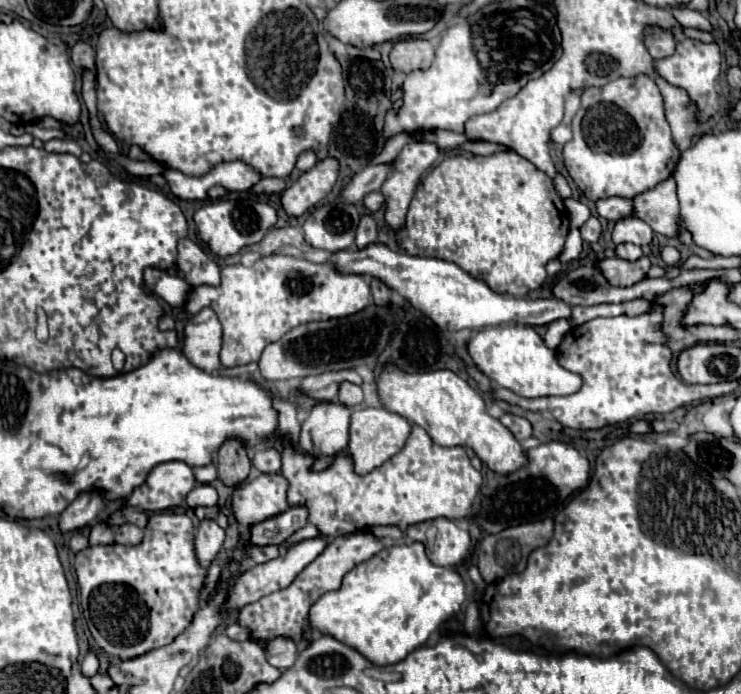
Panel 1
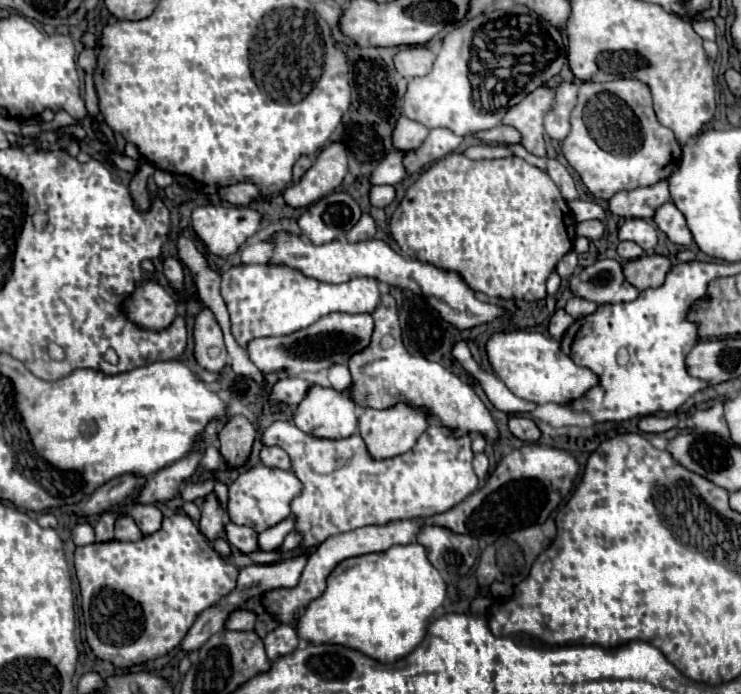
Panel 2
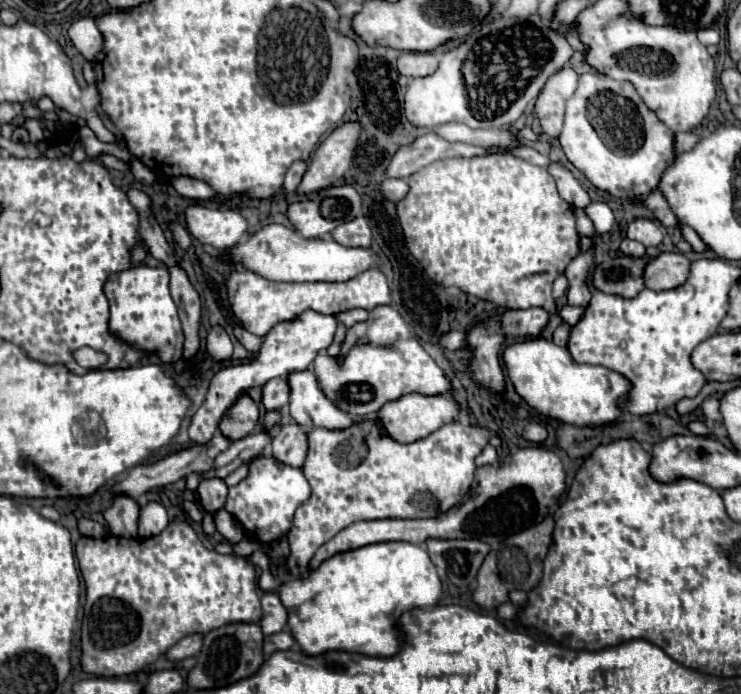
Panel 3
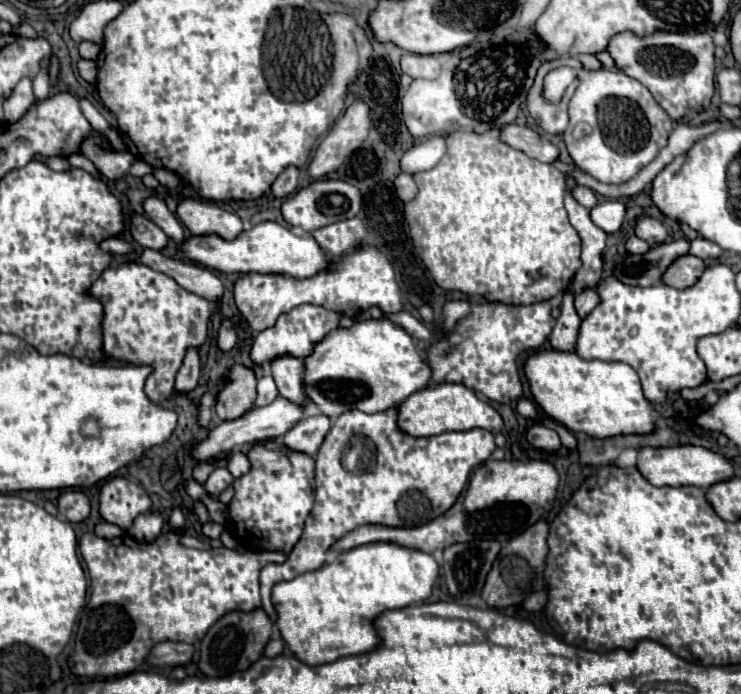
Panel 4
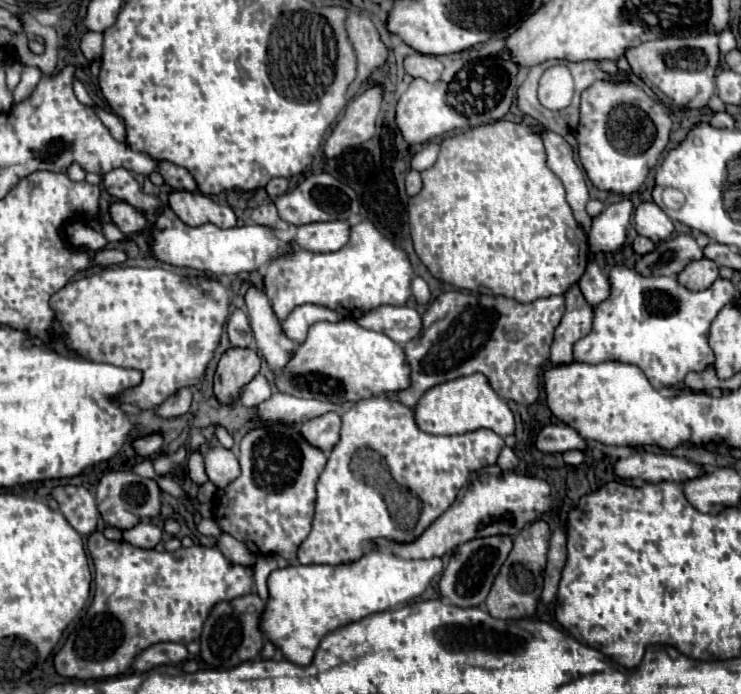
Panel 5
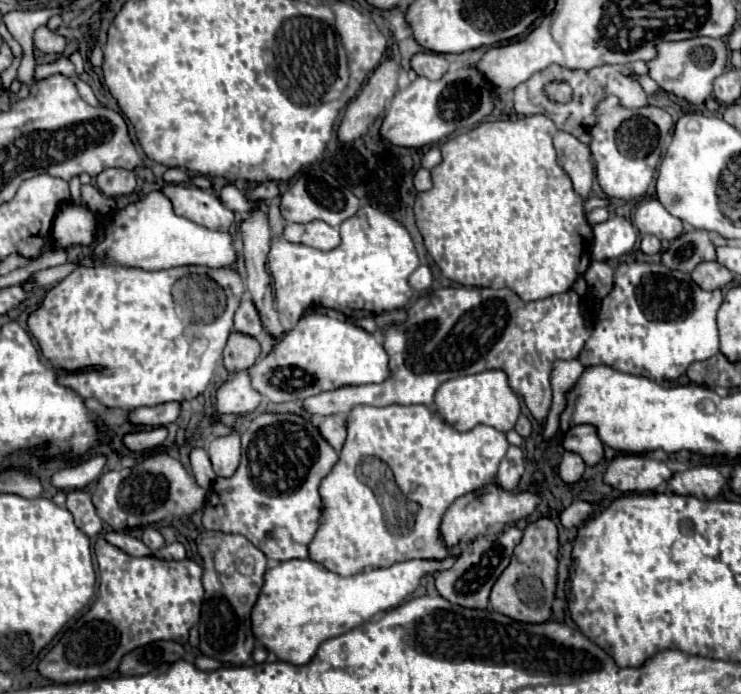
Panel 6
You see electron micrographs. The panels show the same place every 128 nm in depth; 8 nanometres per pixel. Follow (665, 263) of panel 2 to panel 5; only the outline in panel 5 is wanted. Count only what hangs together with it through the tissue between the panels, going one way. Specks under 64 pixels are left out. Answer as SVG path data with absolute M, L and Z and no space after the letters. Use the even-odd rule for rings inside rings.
M700 258L688 264L688 268L684 268L684 272L678 274L678 284L682 284L688 290L706 290L716 278L718 266L708 258Z

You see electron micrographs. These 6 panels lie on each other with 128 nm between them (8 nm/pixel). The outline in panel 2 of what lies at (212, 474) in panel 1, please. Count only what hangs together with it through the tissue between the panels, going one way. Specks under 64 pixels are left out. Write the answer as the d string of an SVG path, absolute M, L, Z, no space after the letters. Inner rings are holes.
M208 446L202 456L202 470L204 472L218 472L222 466L222 456L214 446Z

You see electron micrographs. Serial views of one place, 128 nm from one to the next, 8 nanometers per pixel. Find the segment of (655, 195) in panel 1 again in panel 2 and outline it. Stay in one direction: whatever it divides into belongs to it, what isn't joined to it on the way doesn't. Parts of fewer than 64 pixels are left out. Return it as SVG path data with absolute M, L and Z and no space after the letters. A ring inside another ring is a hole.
M666 202L660 208L656 208L652 222L674 242L680 246L690 246L692 244L692 232L686 226L684 214L674 206L674 202Z

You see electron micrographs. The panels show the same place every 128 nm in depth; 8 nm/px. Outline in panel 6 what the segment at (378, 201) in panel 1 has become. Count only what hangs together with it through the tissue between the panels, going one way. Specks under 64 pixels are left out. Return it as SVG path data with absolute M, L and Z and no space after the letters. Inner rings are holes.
M420 168L416 174L414 174L414 188L418 192L424 192L424 190L430 190L432 188L432 180L430 180L430 172Z

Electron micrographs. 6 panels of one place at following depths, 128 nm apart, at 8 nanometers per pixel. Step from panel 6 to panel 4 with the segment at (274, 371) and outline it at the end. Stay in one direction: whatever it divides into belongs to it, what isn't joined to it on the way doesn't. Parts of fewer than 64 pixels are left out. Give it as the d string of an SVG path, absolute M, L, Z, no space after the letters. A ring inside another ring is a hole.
M388 318L354 322L350 328L332 330L312 356L304 358L304 388L308 398L332 418L348 410L382 412L396 408L412 392L430 384L432 370L416 350L414 338Z

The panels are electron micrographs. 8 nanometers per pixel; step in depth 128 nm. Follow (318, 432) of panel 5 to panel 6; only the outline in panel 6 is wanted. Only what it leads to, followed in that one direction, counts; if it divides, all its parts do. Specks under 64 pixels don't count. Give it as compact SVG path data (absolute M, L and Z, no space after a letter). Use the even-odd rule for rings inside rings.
M342 414L326 416L326 418L322 418L318 428L320 428L320 434L324 436L324 440L328 440L328 444L338 452L346 440L346 418Z

